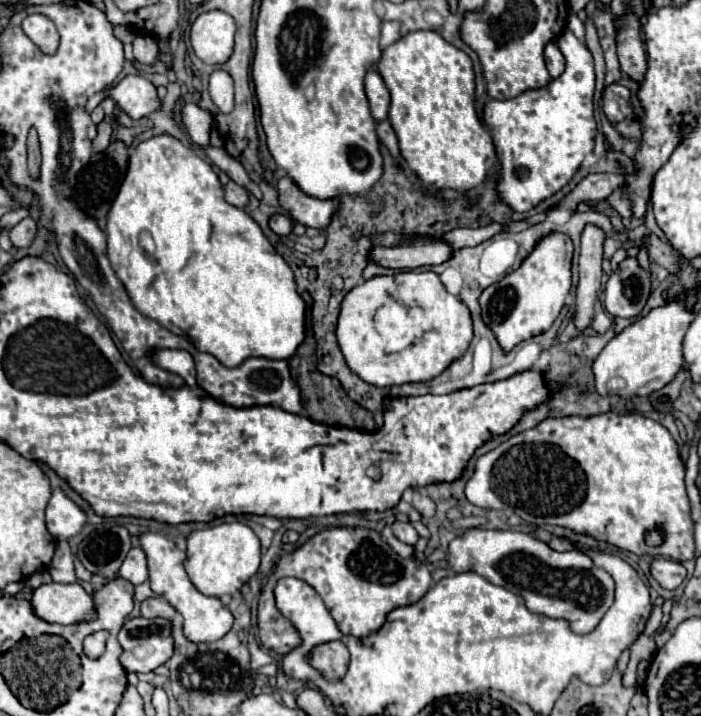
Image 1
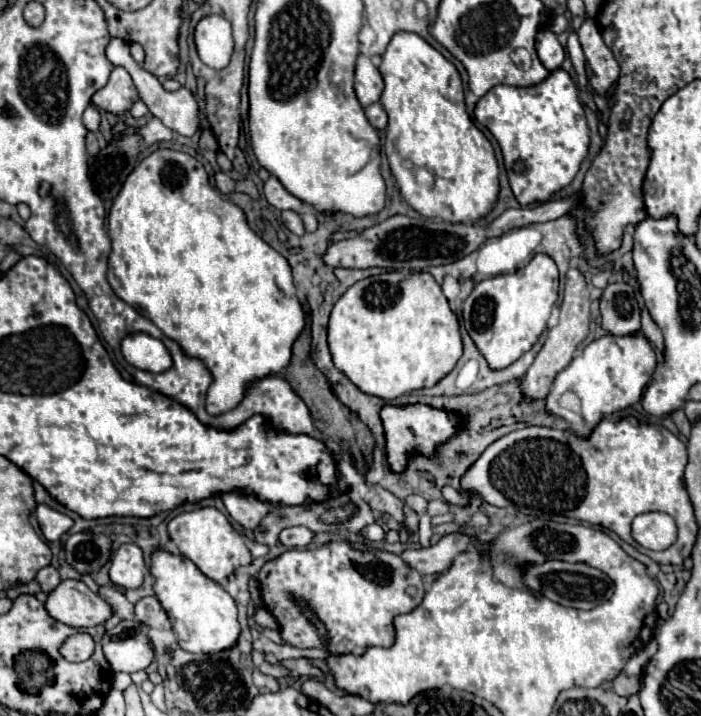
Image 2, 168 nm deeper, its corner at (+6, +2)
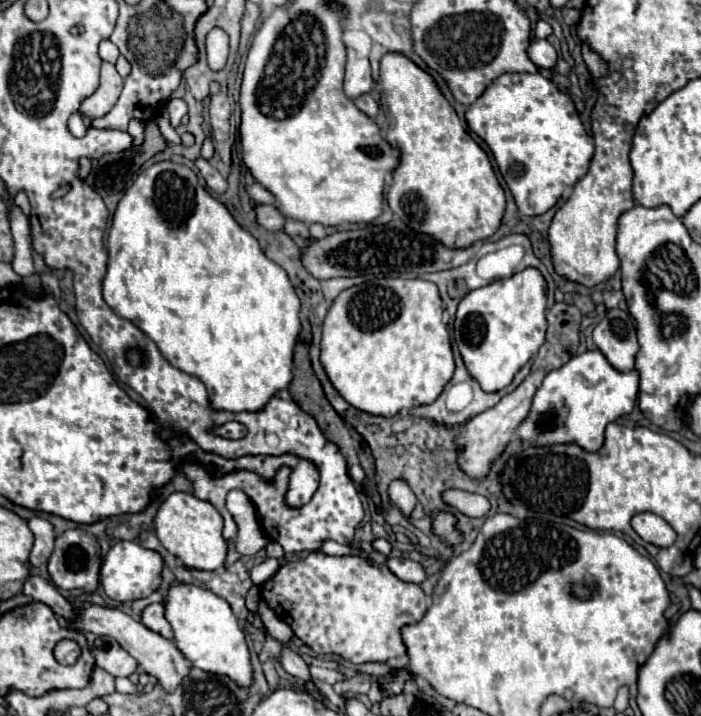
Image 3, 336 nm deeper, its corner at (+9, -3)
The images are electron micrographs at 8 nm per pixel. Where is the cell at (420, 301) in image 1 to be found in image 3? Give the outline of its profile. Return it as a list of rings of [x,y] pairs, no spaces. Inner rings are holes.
[[[378,277],[370,283],[362,283],[362,285],[354,285],[350,289],[344,289],[332,303],[332,307],[328,309],[328,315],[324,319],[322,325],[322,343],[320,343],[320,363],[328,375],[328,379],[332,381],[334,389],[356,409],[366,411],[370,415],[382,415],[382,417],[392,417],[396,413],[400,413],[402,409],[412,409],[418,405],[430,405],[438,399],[438,395],[442,393],[442,389],[446,387],[446,383],[452,379],[454,373],[454,357],[452,357],[452,347],[450,347],[450,335],[446,331],[446,327],[442,325],[442,301],[438,295],[438,289],[434,283],[424,281],[424,279],[392,279],[392,277]]]

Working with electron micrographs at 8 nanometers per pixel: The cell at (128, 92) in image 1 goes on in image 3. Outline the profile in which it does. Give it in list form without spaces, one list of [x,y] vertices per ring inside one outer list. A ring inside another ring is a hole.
[[[102,63],[100,87],[96,89],[96,93],[92,93],[88,99],[82,101],[80,105],[82,115],[90,119],[104,117],[116,105],[120,93],[122,93],[122,77],[118,75],[112,63]]]

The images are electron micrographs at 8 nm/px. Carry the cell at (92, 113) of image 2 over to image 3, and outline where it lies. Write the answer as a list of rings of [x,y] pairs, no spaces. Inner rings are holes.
[[[74,113],[74,115],[68,119],[68,129],[70,129],[70,133],[72,133],[74,137],[84,137],[86,127],[84,127],[84,123],[82,123],[82,115],[80,115],[80,113]]]

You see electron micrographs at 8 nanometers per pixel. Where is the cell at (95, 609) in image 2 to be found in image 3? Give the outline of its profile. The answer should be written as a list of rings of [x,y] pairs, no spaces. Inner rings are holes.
[[[86,603],[84,609],[78,609],[78,619],[72,623],[72,627],[84,629],[84,631],[92,631],[94,635],[108,635],[112,639],[116,639],[136,661],[138,665],[150,675],[154,677],[168,693],[172,693],[184,677],[188,677],[190,673],[190,663],[186,661],[186,657],[182,655],[182,651],[176,647],[174,641],[164,639],[162,635],[150,631],[146,625],[142,625],[140,621],[134,621],[130,615],[126,615],[120,609],[110,609],[110,607],[100,607],[100,605],[90,605]]]

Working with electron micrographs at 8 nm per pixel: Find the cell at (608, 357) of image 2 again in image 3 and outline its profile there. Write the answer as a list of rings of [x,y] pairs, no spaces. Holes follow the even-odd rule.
[[[594,349],[572,357],[566,365],[550,371],[534,395],[528,417],[518,425],[516,433],[522,443],[534,447],[552,447],[560,443],[576,443],[586,451],[598,451],[604,445],[604,429],[610,421],[632,413],[638,395],[638,373],[616,371],[606,357]]]

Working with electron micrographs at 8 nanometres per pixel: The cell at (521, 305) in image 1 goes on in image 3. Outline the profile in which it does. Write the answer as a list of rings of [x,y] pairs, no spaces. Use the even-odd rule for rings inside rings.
[[[528,267],[508,279],[492,281],[470,291],[458,305],[454,341],[464,367],[486,393],[494,393],[512,383],[514,375],[540,349],[546,335],[546,281],[538,269]]]

